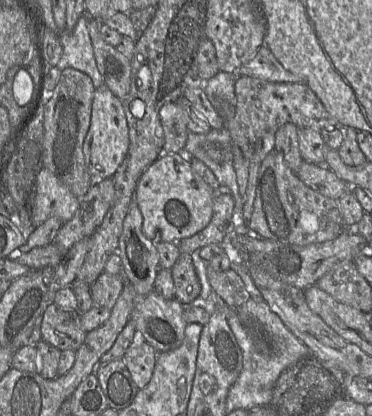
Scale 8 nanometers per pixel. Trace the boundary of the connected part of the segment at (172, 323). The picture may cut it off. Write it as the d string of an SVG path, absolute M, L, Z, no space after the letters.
M153 290L145 296L136 295L131 318L144 340L157 352L171 351L178 348L184 339L184 328L186 326L183 319L184 307L177 299L165 299Z

